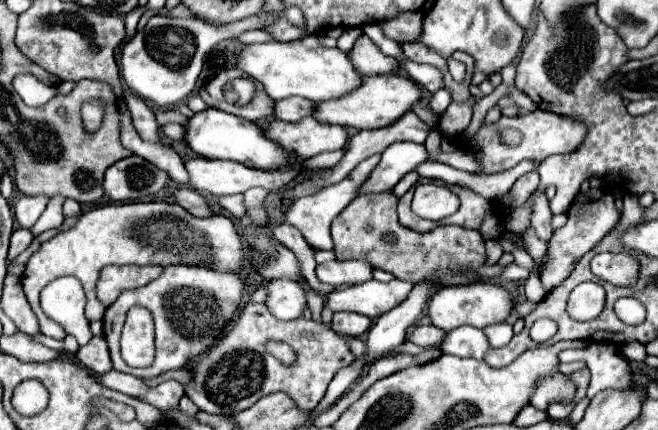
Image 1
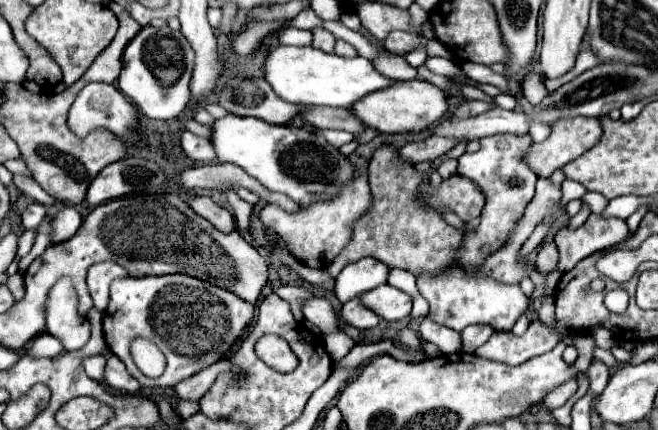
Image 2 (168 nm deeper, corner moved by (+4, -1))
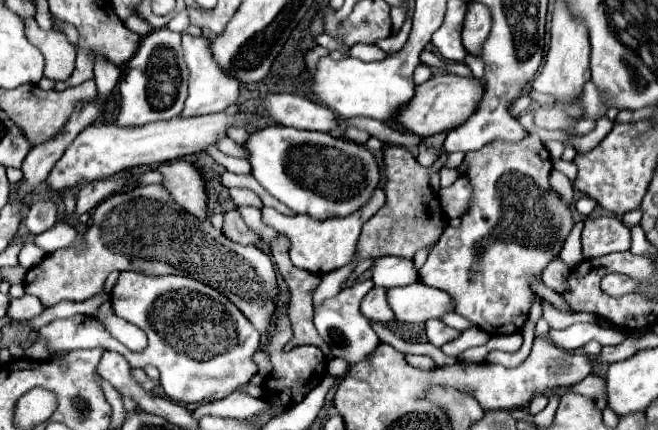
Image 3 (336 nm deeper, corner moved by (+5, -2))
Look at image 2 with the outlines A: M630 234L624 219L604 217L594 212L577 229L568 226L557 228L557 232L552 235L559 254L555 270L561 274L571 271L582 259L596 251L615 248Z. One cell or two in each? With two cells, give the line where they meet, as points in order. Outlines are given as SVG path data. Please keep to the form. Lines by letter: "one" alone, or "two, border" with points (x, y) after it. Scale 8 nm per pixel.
A: one

